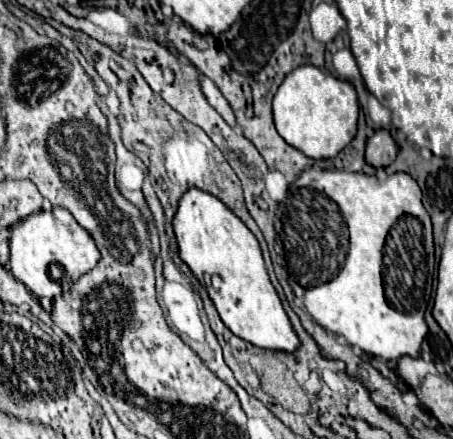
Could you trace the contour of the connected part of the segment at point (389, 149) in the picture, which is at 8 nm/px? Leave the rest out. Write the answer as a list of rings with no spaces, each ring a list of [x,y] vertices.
[[[376,130],[374,134],[378,134],[378,136],[370,136],[366,142],[366,162],[372,168],[386,168],[388,164],[394,162],[398,148],[396,148],[390,132]]]

